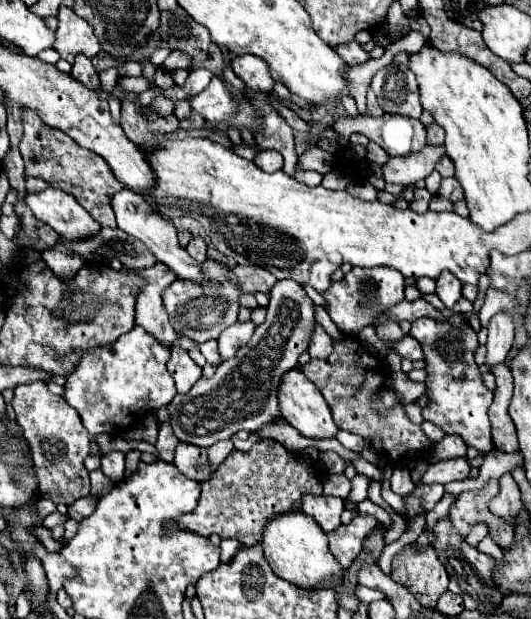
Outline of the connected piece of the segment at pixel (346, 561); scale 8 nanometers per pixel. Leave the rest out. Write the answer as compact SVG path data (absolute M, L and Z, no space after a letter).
M358 513L352 519L352 523L342 525L342 527L334 529L332 533L328 533L330 551L345 570L348 570L358 557L358 553L364 547L364 539L368 537L368 533L372 533L372 529L376 529L376 525L378 525L378 521L374 515Z

